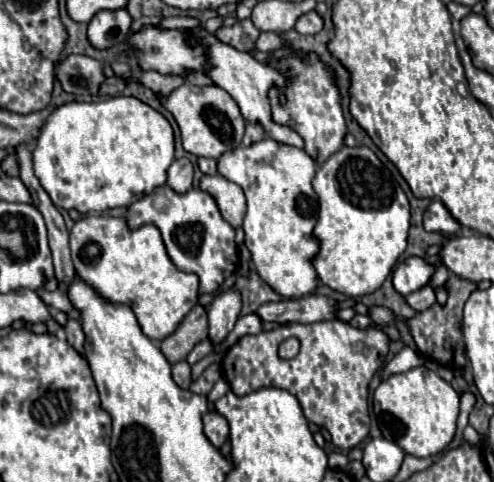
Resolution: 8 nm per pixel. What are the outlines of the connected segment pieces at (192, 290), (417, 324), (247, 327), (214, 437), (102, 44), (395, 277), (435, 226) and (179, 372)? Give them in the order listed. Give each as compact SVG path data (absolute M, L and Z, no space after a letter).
M110 214L84 216L70 230L70 250L78 276L84 282L88 282L108 302L130 306L138 318L142 332L152 340L162 340L170 336L176 330L176 326L182 322L182 318L198 302L198 276L186 274L172 264L166 246L162 242L160 230L154 224L144 224L136 230L130 230L126 218L116 218Z
M450 276L446 282L446 290L448 290L446 304L434 302L428 310L418 312L416 316L406 320L408 330L414 338L420 354L426 360L436 362L438 366L444 366L450 370L462 370L466 366L468 358L466 358L466 348L464 348L464 338L462 338L462 308L474 288L476 288L476 284L472 284L468 280L460 280L458 276Z
M256 314L240 316L240 320L236 322L236 328L226 336L226 340L222 340L220 344L214 346L214 352L222 352L222 350L230 348L232 344L236 344L238 338L242 338L246 334L260 334L260 332L262 332L262 320Z
M208 412L208 414L204 414L202 420L204 420L206 438L210 440L210 444L214 448L220 448L228 438L228 422L226 422L226 418L216 414L216 412Z
M126 10L98 12L88 24L88 42L96 50L108 50L122 44L130 34L132 18Z
M410 256L396 266L396 270L392 274L392 282L394 282L396 292L406 296L406 294L416 292L418 288L426 286L432 272L434 272L434 268L430 264L426 264L422 258Z
M432 200L428 210L424 212L424 230L456 234L460 230L460 224L452 218L452 214L444 208L444 204L440 200Z
M176 362L172 366L172 378L180 388L190 388L190 364L188 362Z

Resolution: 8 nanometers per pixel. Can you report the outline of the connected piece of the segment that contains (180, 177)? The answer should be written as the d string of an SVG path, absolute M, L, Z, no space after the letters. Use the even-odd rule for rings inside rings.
M180 158L180 160L174 160L168 168L168 180L166 184L178 192L178 194L184 194L188 190L192 190L192 176L194 176L194 166L188 158Z

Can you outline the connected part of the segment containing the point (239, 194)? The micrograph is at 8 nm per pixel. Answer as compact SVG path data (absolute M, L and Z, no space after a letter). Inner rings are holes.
M214 174L214 176L202 176L200 190L208 192L216 200L216 204L222 212L222 218L230 226L234 226L234 228L242 226L242 218L246 214L246 200L244 200L244 192L238 184L226 180L220 174Z

